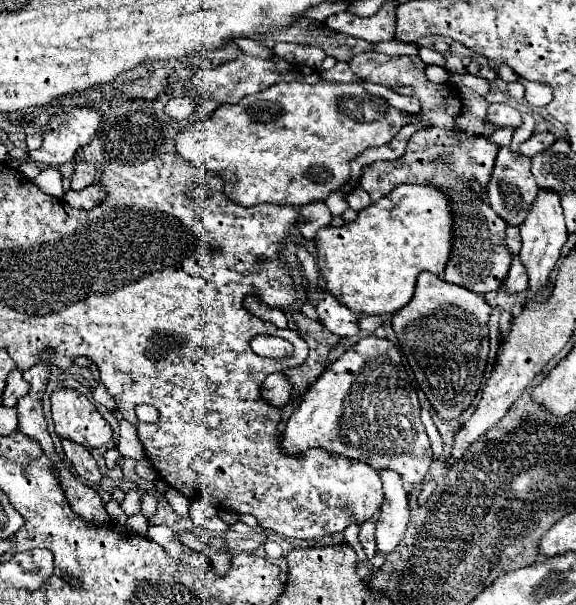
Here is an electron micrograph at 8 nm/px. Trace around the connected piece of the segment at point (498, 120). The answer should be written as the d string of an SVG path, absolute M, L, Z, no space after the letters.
M489 105L489 113L487 119L491 123L495 123L497 127L519 127L521 121L521 113L517 109L513 109L511 105Z

